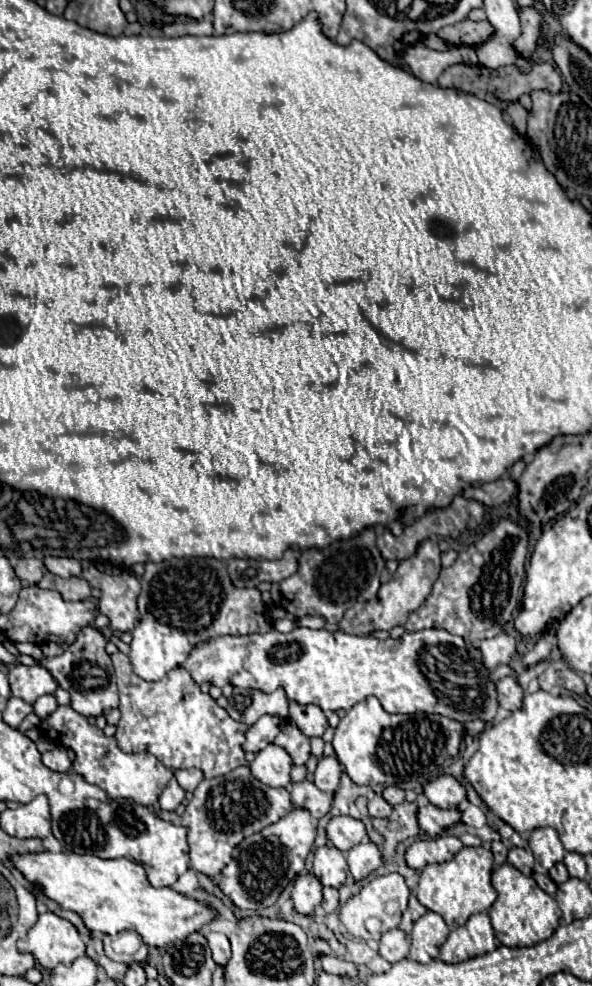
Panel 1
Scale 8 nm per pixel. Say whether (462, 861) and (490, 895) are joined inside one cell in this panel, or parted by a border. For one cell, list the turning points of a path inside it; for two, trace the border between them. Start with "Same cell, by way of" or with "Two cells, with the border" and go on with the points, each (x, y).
Same cell, by way of (481, 885), (488, 891)

